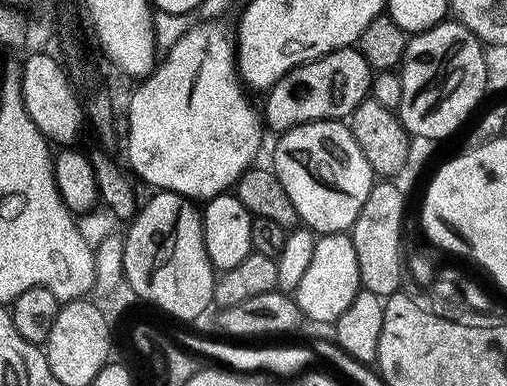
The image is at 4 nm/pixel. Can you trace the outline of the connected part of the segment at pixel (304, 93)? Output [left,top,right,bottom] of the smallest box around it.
[263,47,372,133]

